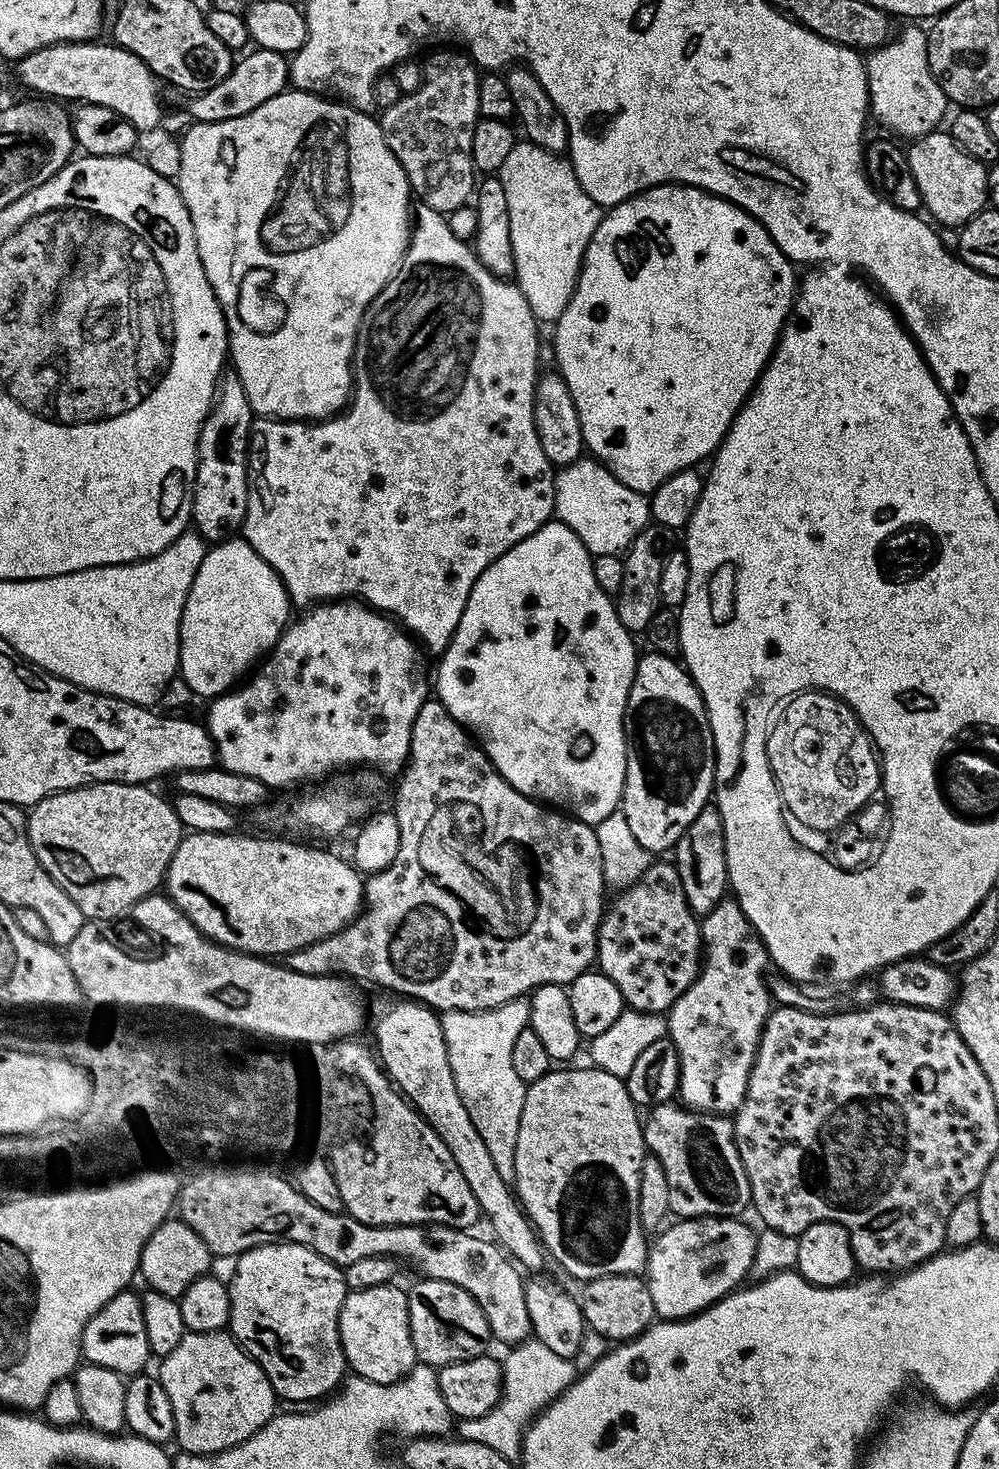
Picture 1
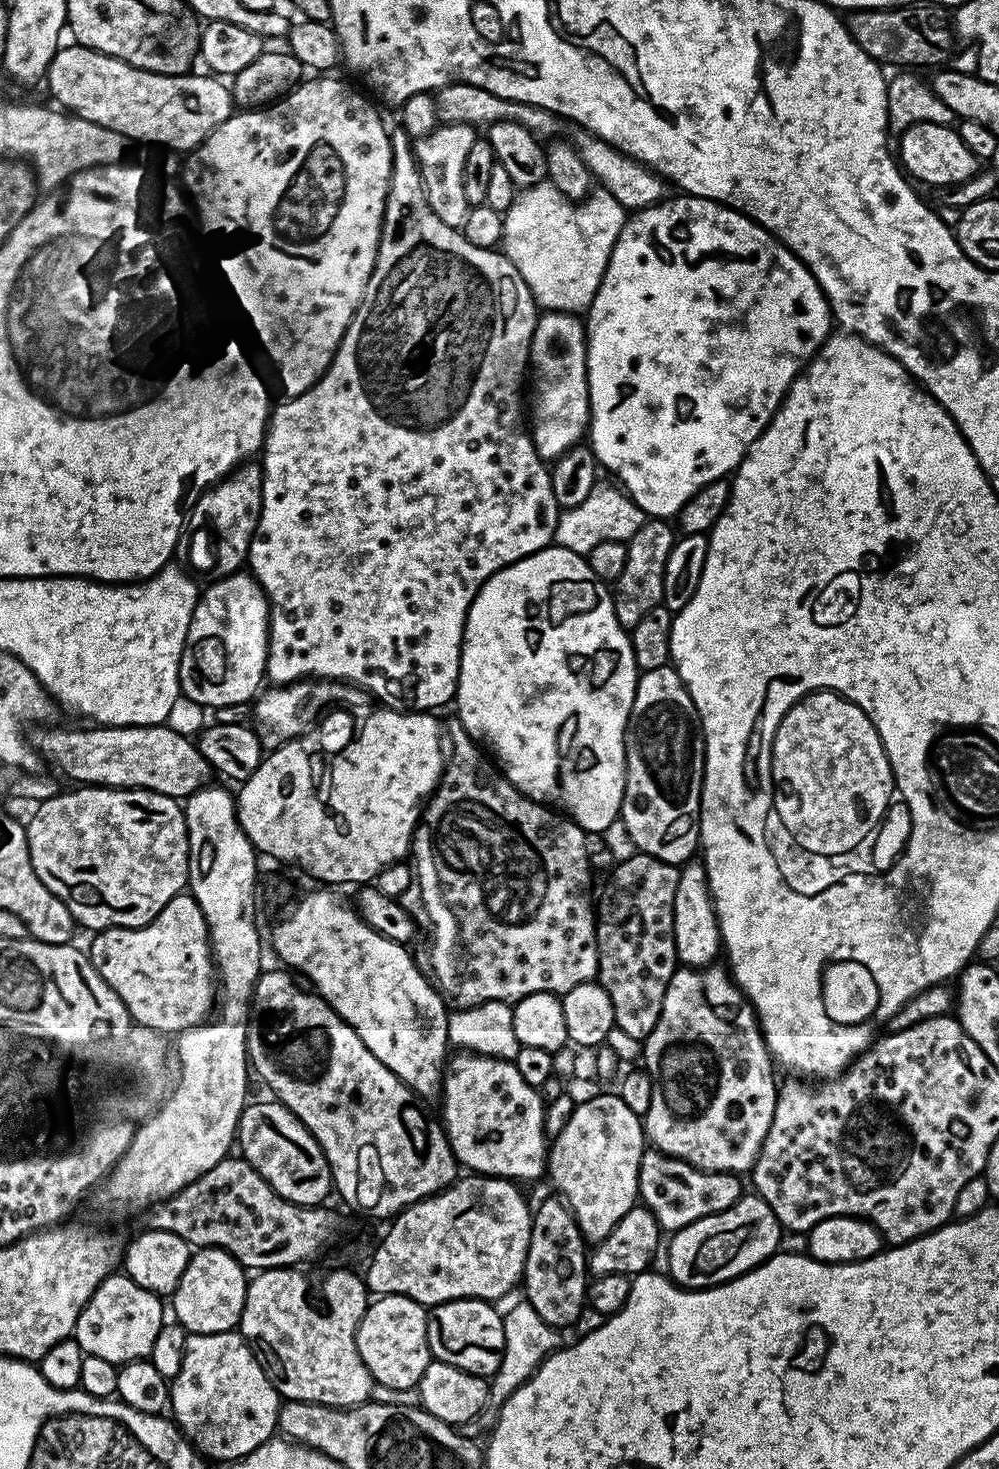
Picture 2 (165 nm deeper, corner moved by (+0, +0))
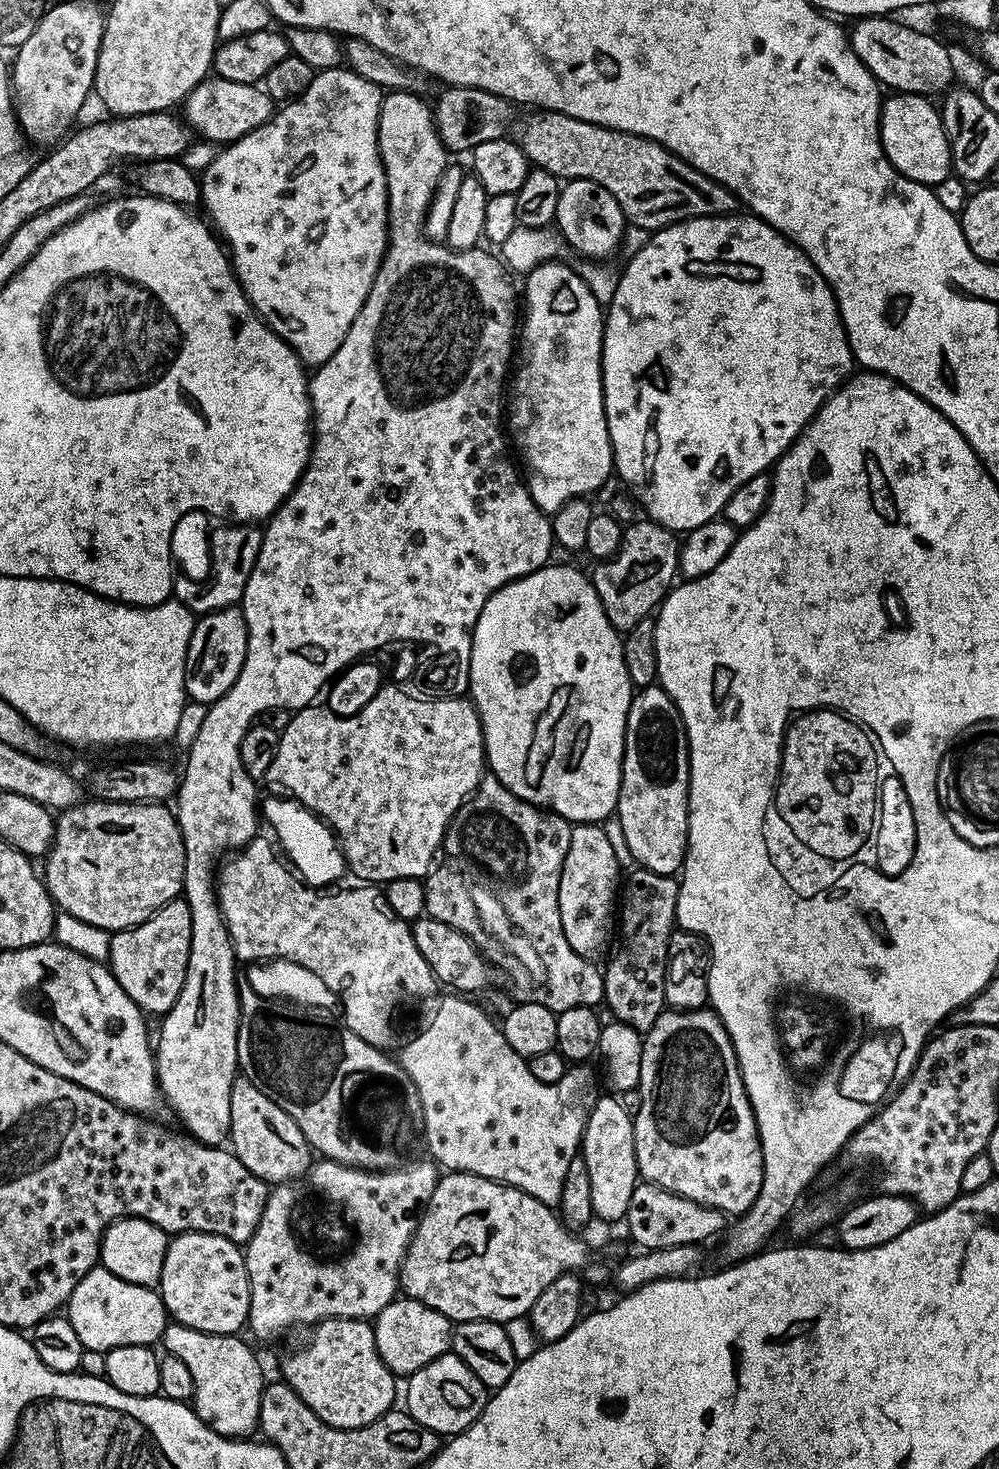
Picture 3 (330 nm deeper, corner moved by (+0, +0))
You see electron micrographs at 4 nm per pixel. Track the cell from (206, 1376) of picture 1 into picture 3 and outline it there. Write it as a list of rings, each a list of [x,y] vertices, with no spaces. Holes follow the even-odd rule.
[[[169,1323],[162,1337],[163,1351],[182,1358],[193,1379],[191,1407],[196,1417],[220,1436],[248,1438],[260,1423],[262,1394],[266,1387],[264,1372],[252,1348],[239,1335],[219,1336],[199,1332],[185,1324]]]

